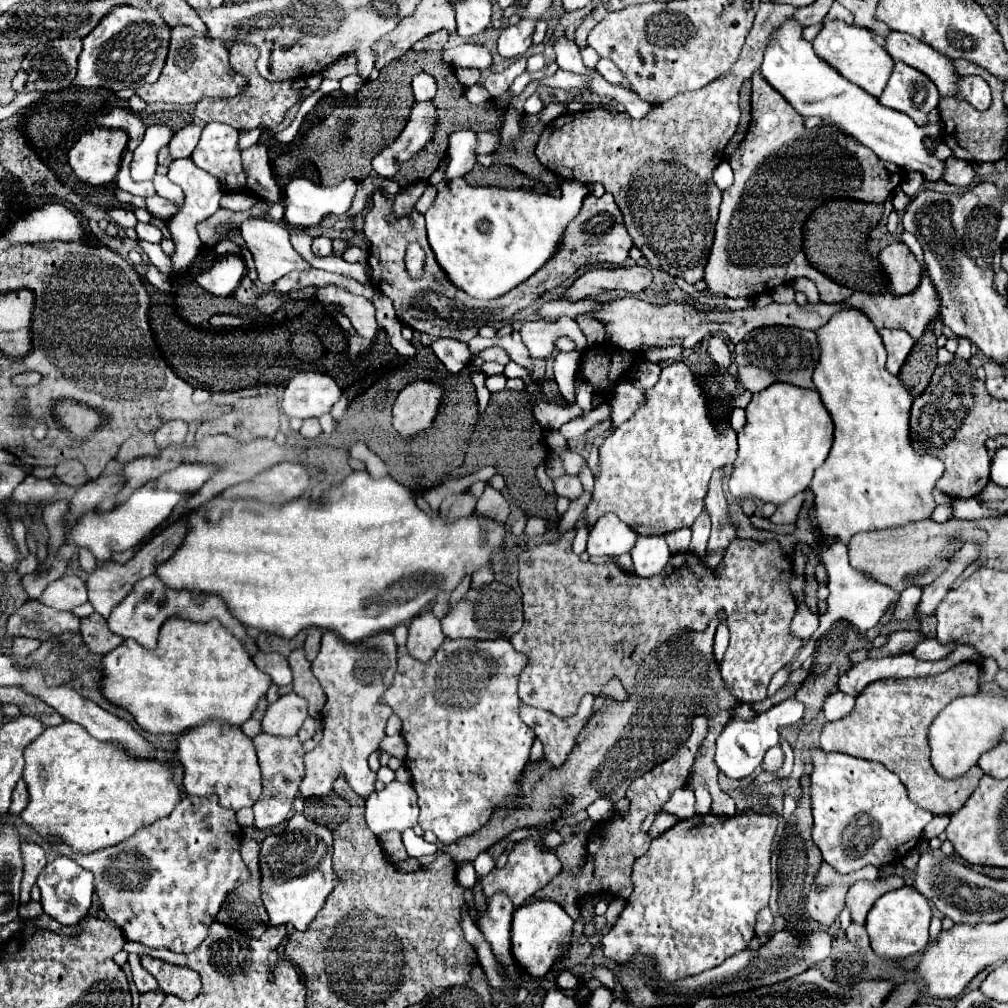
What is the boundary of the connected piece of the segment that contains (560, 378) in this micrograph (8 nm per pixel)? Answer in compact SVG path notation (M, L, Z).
M558 352L554 356L554 380L558 382L558 388L562 392L562 396L566 398L568 404L574 404L574 396L572 396L572 378L580 366L582 356L578 354L566 354L566 352Z

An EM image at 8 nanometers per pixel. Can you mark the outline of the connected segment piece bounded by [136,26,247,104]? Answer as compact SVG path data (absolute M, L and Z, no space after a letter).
M172 28L172 42L166 66L154 84L136 88L136 94L148 104L174 102L174 104L196 104L202 98L229 98L240 94L246 87L246 79L238 76L228 64L228 50L220 40L200 36L190 28Z

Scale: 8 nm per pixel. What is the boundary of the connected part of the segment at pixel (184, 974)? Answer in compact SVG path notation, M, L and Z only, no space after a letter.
M146 954L140 956L140 962L158 980L162 992L174 994L182 1000L192 1000L196 994L200 994L200 974L192 972L190 968L168 964Z

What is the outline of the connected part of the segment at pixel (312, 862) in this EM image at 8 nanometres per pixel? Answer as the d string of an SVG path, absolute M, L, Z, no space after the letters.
M296 812L282 834L264 838L260 850L260 874L262 902L270 916L270 924L292 924L296 930L306 930L320 912L328 892L334 888L332 832Z

